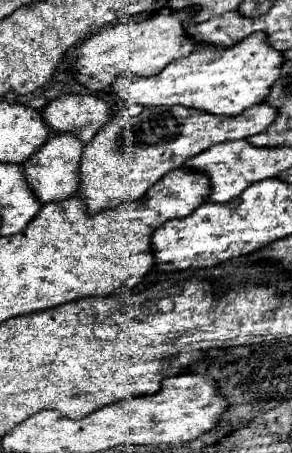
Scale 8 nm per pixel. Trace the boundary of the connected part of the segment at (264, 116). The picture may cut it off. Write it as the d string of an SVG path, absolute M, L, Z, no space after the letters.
M264 104L252 106L252 110L244 110L244 114L236 118L216 118L216 114L204 114L202 110L188 110L184 106L144 108L132 118L116 112L82 150L78 196L84 200L90 216L116 208L122 202L138 200L166 172L180 168L188 158L214 144L260 134L260 130L266 130L274 120L276 110Z

